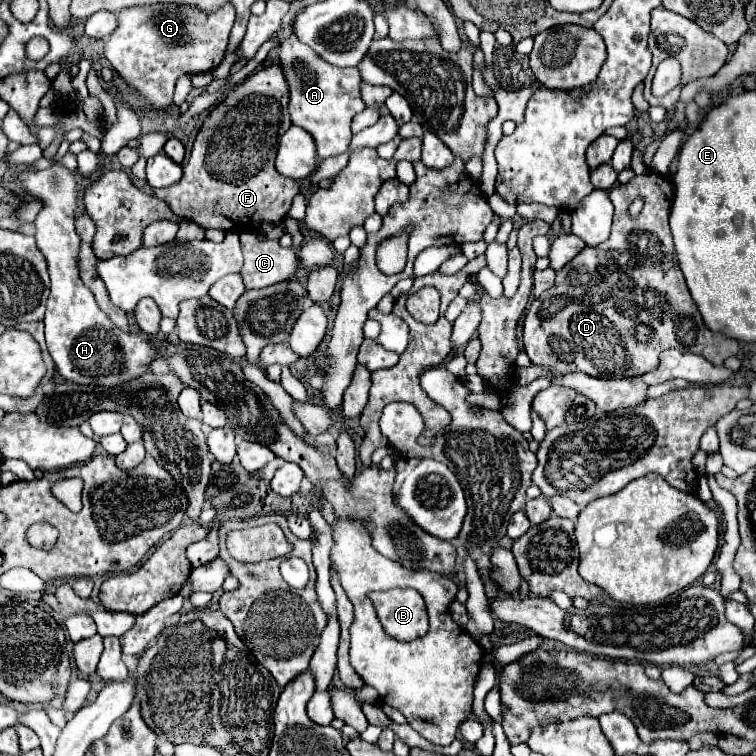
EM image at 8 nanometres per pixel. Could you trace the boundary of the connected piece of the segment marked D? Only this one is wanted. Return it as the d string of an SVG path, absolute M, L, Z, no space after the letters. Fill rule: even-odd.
M648 170L640 176L634 176L628 184L616 186L610 192L610 200L616 208L610 238L600 246L584 248L572 262L556 272L556 284L532 302L524 318L524 350L534 364L548 366L554 374L580 370L594 378L620 380L656 370L658 354L666 348L700 354L716 366L722 366L726 358L736 356L736 340L728 340L726 336L710 332L704 326L702 316L684 282L682 270L674 262L674 244L668 226L672 196L666 192L662 182L672 180L660 176L654 170ZM636 196L644 196L644 206L636 218L630 218L628 206Z

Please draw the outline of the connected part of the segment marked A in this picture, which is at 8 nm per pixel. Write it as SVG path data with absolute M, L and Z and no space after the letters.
M288 36L280 46L280 66L284 68L290 86L290 116L292 122L312 134L318 148L318 158L326 160L348 152L352 140L352 118L366 108L360 98L360 72L358 68L338 68L326 64L296 36Z

